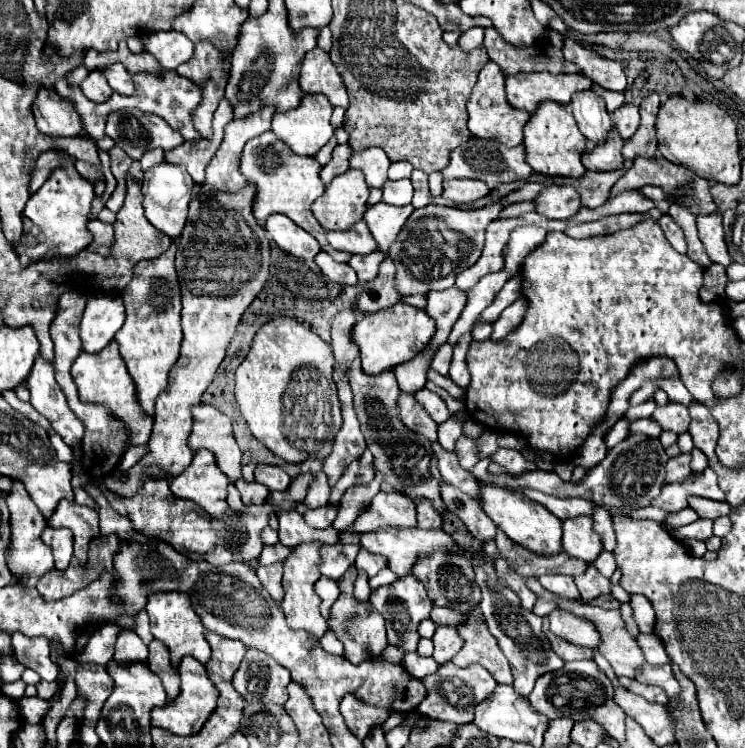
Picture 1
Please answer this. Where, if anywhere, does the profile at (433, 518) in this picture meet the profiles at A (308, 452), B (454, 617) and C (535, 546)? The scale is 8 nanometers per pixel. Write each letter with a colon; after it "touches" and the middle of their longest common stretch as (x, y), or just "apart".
A: apart
B: apart
C: apart

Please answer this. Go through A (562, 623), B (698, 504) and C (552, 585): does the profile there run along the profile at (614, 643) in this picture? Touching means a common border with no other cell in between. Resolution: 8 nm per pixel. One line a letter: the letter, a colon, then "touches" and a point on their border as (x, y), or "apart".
A: touches (588, 619)
B: apart
C: touches (565, 597)

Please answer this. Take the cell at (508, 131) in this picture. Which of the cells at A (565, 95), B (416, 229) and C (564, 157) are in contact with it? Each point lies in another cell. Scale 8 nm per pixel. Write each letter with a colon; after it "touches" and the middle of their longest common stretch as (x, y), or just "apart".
A: touches (508, 100)
B: apart
C: touches (524, 126)

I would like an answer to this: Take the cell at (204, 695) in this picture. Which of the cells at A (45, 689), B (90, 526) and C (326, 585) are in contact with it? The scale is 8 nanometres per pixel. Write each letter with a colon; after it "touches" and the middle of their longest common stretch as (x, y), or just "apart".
A: apart
B: apart
C: apart

